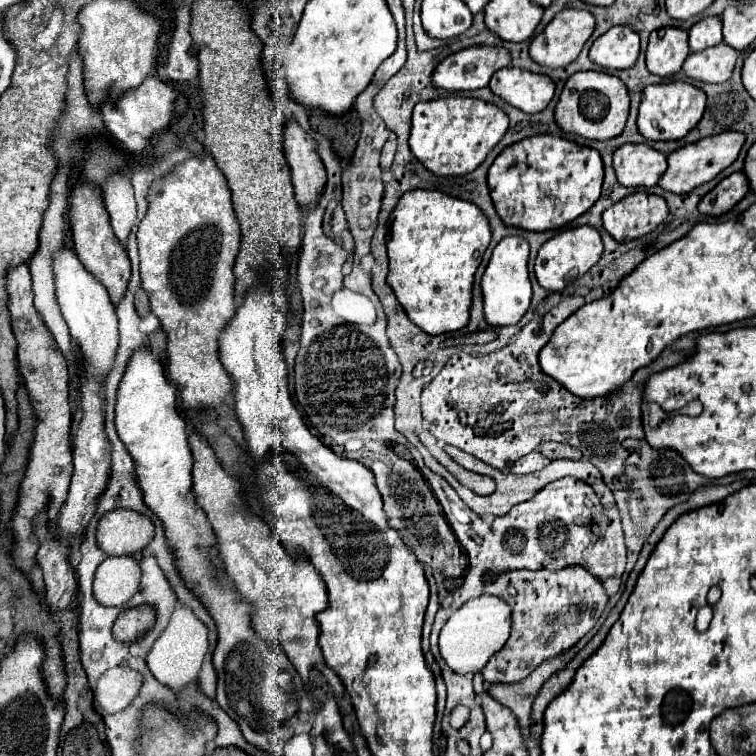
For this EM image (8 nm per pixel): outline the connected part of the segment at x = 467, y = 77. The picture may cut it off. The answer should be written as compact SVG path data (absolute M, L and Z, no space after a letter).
M470 46L450 54L434 70L434 86L448 92L488 86L492 74L510 64L510 52L502 46Z

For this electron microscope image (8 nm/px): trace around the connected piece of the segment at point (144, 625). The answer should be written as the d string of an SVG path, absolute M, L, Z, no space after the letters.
M140 606L126 610L114 624L114 634L122 642L132 642L138 634L144 634L154 622L154 610L150 606Z

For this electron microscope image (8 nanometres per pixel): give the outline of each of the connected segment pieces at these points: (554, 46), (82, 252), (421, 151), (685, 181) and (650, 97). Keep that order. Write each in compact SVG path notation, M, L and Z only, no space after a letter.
M564 8L538 36L530 40L532 60L550 68L574 62L592 36L594 26L594 16L588 10Z
M80 182L78 186L72 188L70 192L70 226L72 226L72 240L76 254L84 268L94 274L108 290L112 304L118 304L128 288L130 280L130 260L118 238L114 236L110 228L110 218L104 208L104 200L100 196L100 190L94 188L92 184Z
M446 96L418 102L412 114L412 154L438 176L462 176L478 168L508 130L508 116L496 104L470 96Z
M728 130L728 132L720 132L708 138L702 138L700 142L692 142L688 146L682 146L680 150L674 150L668 156L668 168L666 172L660 176L658 186L674 192L674 194L688 194L694 188L698 188L704 182L714 180L724 168L728 168L740 154L740 148L744 144L744 134L736 132L736 130Z
M662 82L650 84L644 88L640 112L638 112L638 130L648 140L676 140L682 138L696 126L704 114L706 94L688 84L688 82Z

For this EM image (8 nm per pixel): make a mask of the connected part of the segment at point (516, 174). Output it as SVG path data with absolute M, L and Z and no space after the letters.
M536 134L508 146L488 170L490 196L504 224L536 232L562 228L588 212L600 198L602 180L604 164L598 150L554 134Z

